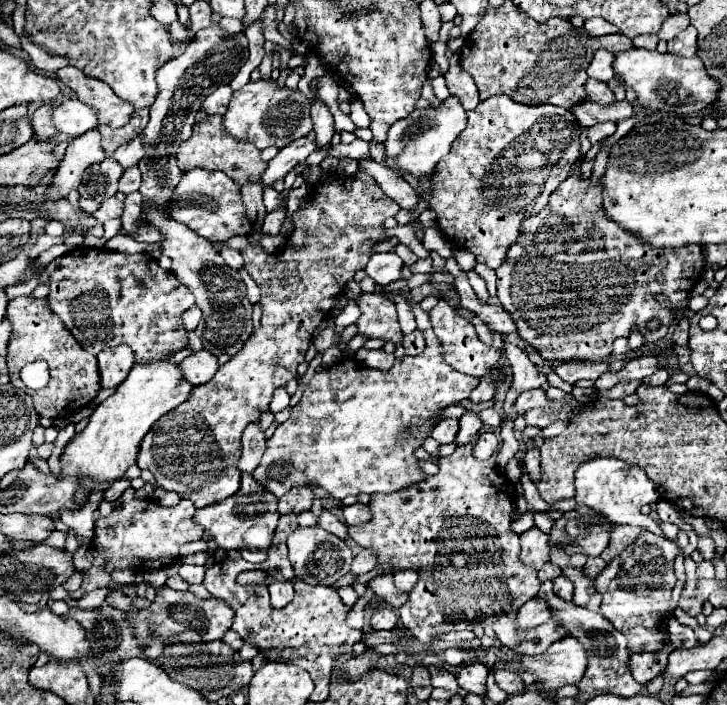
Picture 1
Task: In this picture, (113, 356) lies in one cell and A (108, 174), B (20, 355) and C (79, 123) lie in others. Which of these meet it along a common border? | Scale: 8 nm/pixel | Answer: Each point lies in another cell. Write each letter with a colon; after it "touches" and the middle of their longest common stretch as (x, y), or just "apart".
A: apart
B: touches (99, 372)
C: apart

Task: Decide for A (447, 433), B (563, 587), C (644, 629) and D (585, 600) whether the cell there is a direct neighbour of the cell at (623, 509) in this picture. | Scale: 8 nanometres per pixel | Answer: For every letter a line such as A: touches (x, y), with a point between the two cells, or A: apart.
A: apart
B: apart
C: touches (654, 534)
D: apart

